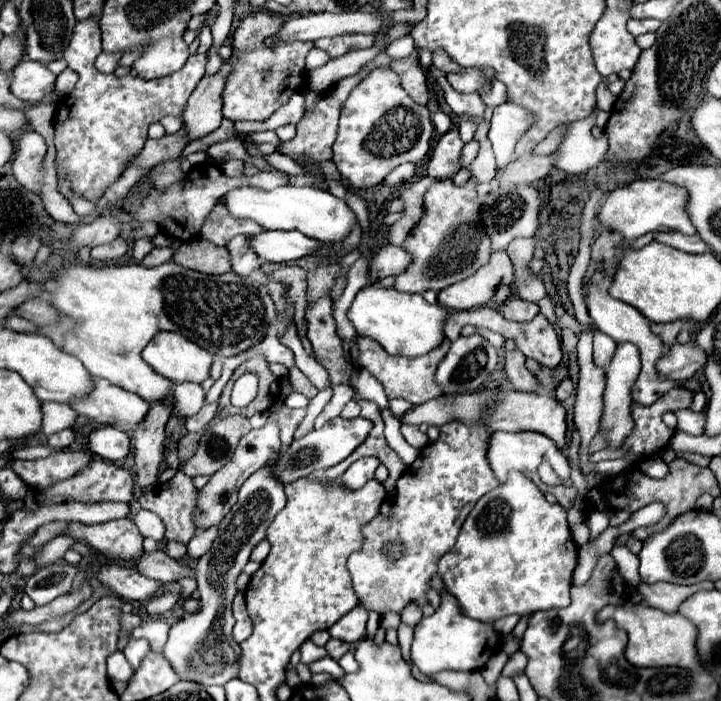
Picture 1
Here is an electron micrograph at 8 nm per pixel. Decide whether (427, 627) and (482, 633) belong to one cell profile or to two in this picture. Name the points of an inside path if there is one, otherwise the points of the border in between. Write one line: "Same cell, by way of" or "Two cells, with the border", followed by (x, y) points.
Same cell, by way of (482, 637)

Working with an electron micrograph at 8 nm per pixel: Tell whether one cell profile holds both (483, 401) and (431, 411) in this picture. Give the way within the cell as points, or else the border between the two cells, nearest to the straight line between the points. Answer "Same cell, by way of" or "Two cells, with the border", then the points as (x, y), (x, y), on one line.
Same cell, by way of (457, 408)

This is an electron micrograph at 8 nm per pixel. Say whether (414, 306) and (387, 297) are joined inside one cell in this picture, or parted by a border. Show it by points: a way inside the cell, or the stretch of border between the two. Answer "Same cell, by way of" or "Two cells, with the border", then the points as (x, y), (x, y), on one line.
Same cell, by way of (400, 307)

